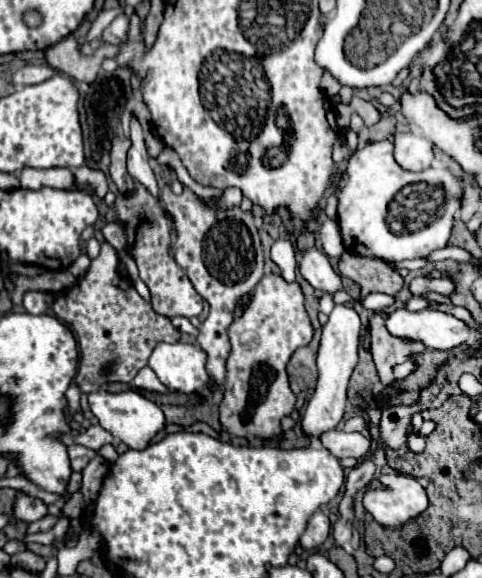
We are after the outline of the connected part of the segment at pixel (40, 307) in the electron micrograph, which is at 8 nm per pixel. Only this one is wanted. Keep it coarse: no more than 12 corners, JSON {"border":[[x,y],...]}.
{"border":[[26,291],[22,305],[40,315],[52,307],[48,291]]}

